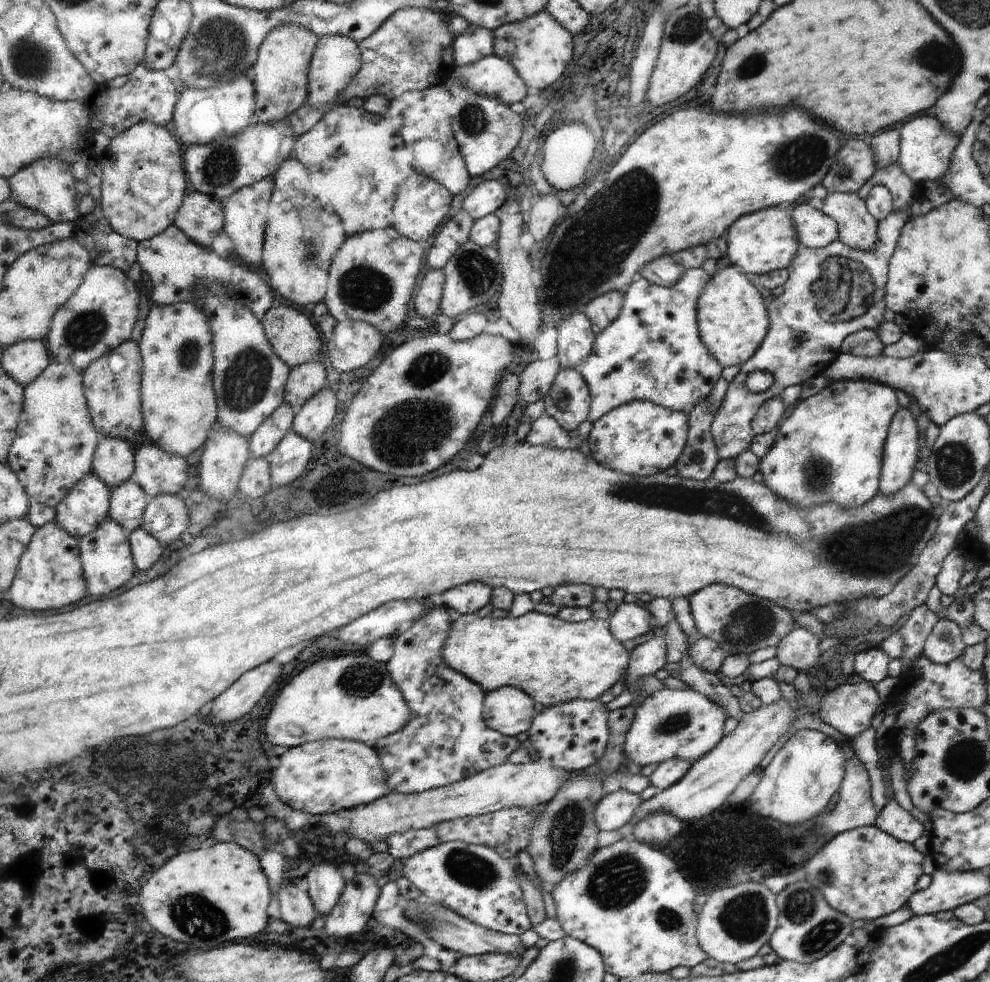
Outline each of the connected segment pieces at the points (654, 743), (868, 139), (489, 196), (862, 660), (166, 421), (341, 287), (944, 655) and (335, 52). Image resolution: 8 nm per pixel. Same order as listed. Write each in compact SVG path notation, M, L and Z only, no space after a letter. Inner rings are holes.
M661 688L637 702L631 710L631 724L623 740L623 758L629 768L643 768L649 764L663 764L663 760L685 758L695 764L703 760L711 748L721 744L721 728L727 710L711 696L693 688ZM713 726L713 736L711 736Z
M897 128L879 132L875 136L861 136L859 140L869 148L875 170L883 170L891 164L897 164L897 158L899 158L899 130Z
M483 180L467 194L463 210L467 210L477 222L485 216L491 216L503 204L507 204L507 194L509 190L499 180L487 180L487 182Z
M869 646L867 650L853 656L849 672L853 674L853 678L865 680L867 684L875 686L889 676L889 662L891 660L881 652L879 646Z
M181 302L173 306L155 306L145 318L145 332L141 338L143 350L143 416L145 432L151 442L165 446L169 452L191 456L199 446L205 446L209 440L209 430L219 420L217 416L217 394L213 386L213 338L207 316L199 312L191 302Z
M393 228L355 234L333 260L331 284L323 304L337 322L361 320L373 324L383 336L391 334L403 326L411 312L411 300L415 300L419 276L423 276L423 260L429 260L427 248Z
M939 618L923 640L921 656L927 658L931 664L947 664L949 660L961 656L963 650L965 646L961 644L959 624Z
M323 36L319 38L319 48L315 54L315 60L311 64L311 106L325 106L333 100L339 100L343 92L347 92L347 86L355 76L359 76L359 70L363 68L363 50L361 44L357 44L351 36Z

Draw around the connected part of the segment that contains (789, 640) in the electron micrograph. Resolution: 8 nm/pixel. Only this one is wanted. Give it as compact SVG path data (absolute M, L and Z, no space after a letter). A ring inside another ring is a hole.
M791 628L791 632L787 632L787 636L783 636L783 642L777 644L777 662L779 666L789 666L795 668L795 672L809 672L811 668L819 668L815 666L819 654L819 644L821 644L821 636L811 634L805 628Z

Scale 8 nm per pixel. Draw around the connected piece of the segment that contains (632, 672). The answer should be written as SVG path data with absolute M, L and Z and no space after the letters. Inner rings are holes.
M653 636L633 648L627 680L647 676L647 674L655 676L661 672L665 664L667 664L667 642L663 636Z

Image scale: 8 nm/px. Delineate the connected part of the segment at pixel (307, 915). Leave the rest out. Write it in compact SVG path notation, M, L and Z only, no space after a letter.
M283 882L275 892L281 908L281 920L293 926L313 926L319 916L309 892L295 886L295 882Z

